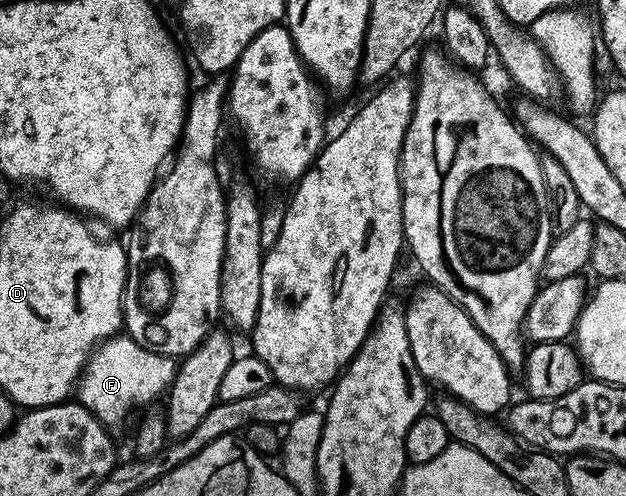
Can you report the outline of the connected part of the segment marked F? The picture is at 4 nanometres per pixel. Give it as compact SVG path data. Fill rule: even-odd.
M115 335L103 341L86 360L86 367L76 386L77 400L96 415L101 425L115 427L137 405L146 405L169 390L176 365L171 358L140 347L129 335Z

